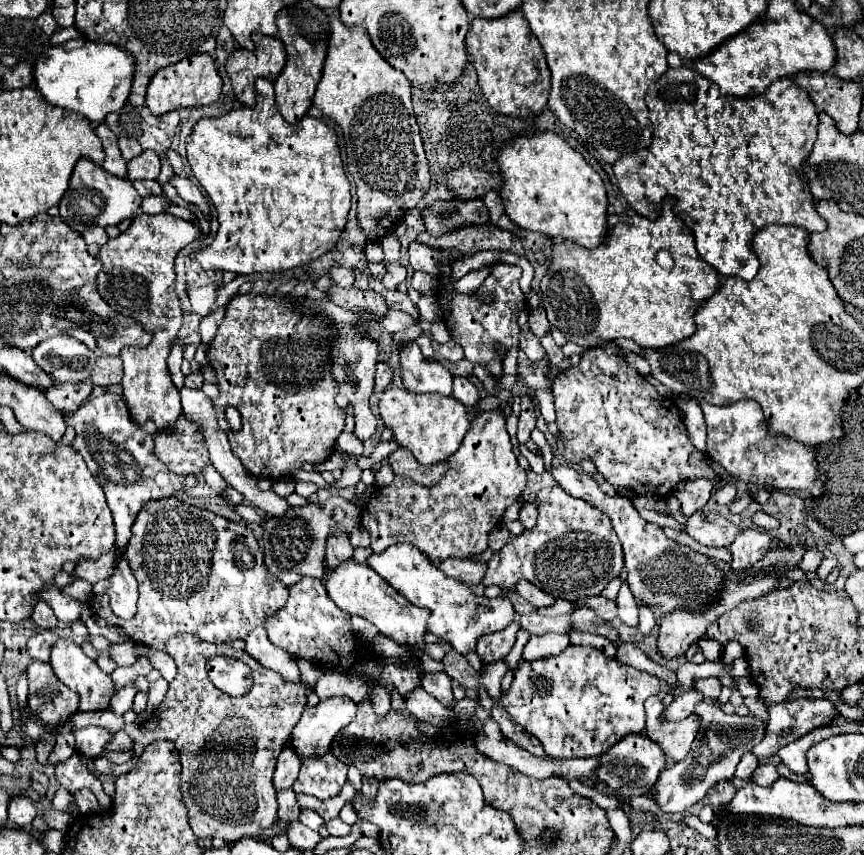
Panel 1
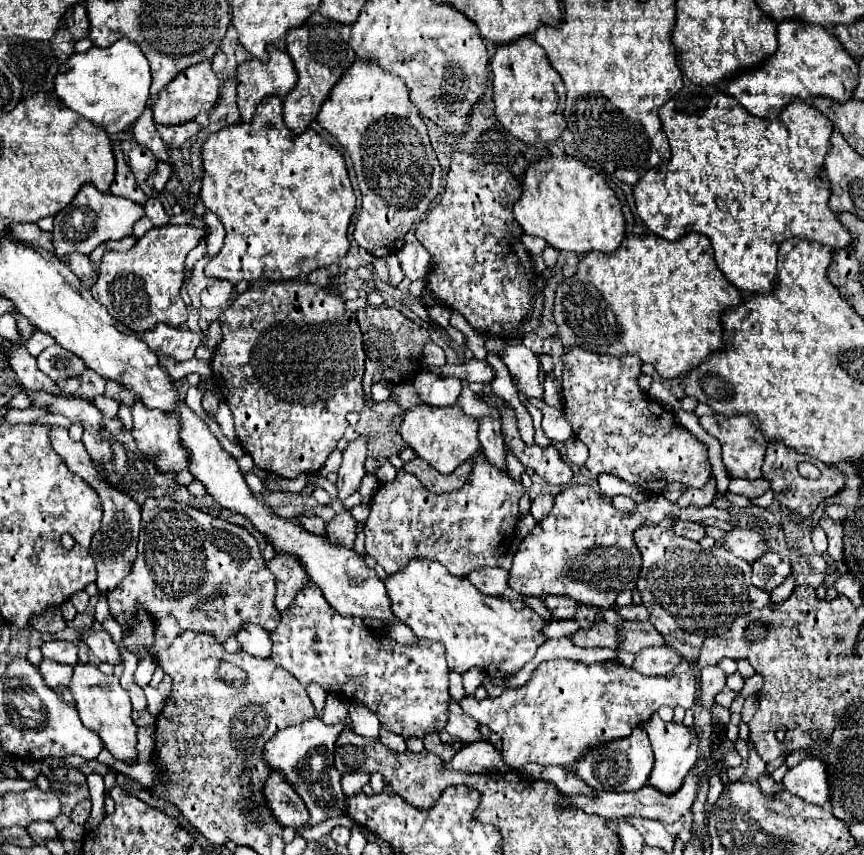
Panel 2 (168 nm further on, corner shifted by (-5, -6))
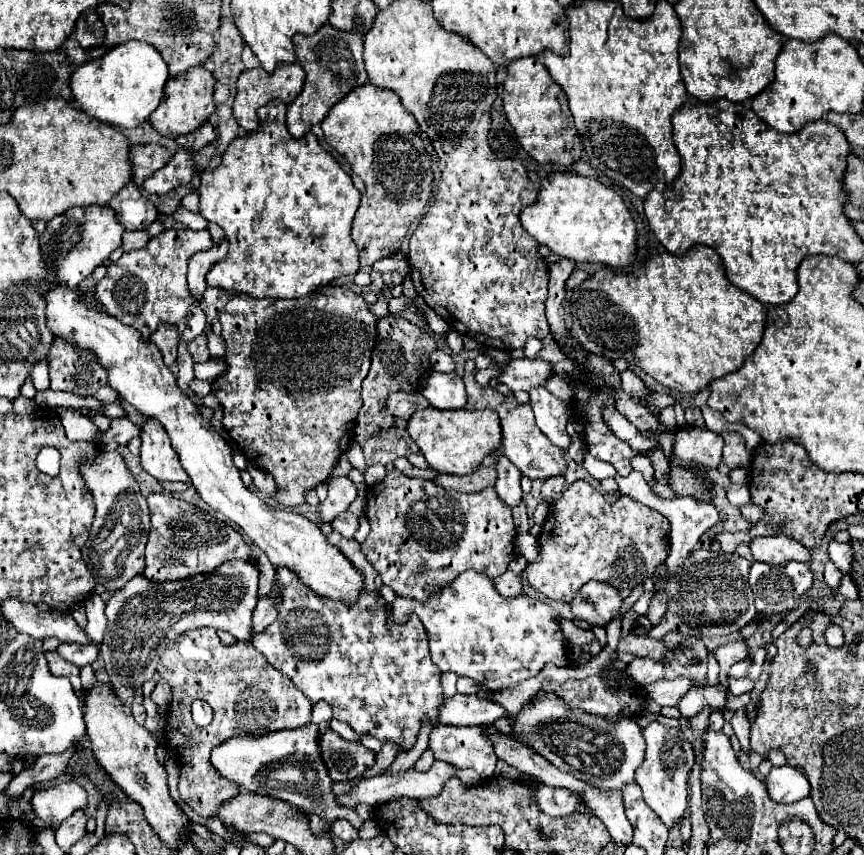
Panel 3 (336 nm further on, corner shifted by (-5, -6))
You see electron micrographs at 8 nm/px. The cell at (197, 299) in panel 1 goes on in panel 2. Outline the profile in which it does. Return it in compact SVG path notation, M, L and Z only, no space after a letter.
M217 280L213 286L201 292L201 302L205 308L219 308L227 304L231 292L233 292L233 284L229 284L227 280Z

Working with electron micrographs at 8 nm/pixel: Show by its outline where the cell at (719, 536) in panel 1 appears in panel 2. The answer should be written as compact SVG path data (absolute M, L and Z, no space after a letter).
M735 528L727 532L723 546L747 562L755 562L757 558L769 552L765 538L759 532L745 530L745 528Z

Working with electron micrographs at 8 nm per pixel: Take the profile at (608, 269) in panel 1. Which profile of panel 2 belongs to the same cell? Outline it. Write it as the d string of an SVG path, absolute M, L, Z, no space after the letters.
M629 234L615 254L591 252L579 262L577 274L559 284L553 314L563 344L611 356L633 354L635 350L643 362L655 366L663 380L675 380L697 368L715 350L723 350L721 314L741 302L743 294L715 266L711 242L703 234L687 234L677 242L667 242L655 234Z

